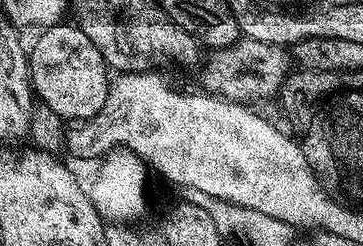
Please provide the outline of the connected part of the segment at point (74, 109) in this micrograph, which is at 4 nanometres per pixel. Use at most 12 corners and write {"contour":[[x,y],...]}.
{"contour":[[59,21],[28,51],[33,92],[62,120],[104,109],[112,82],[88,33]]}

